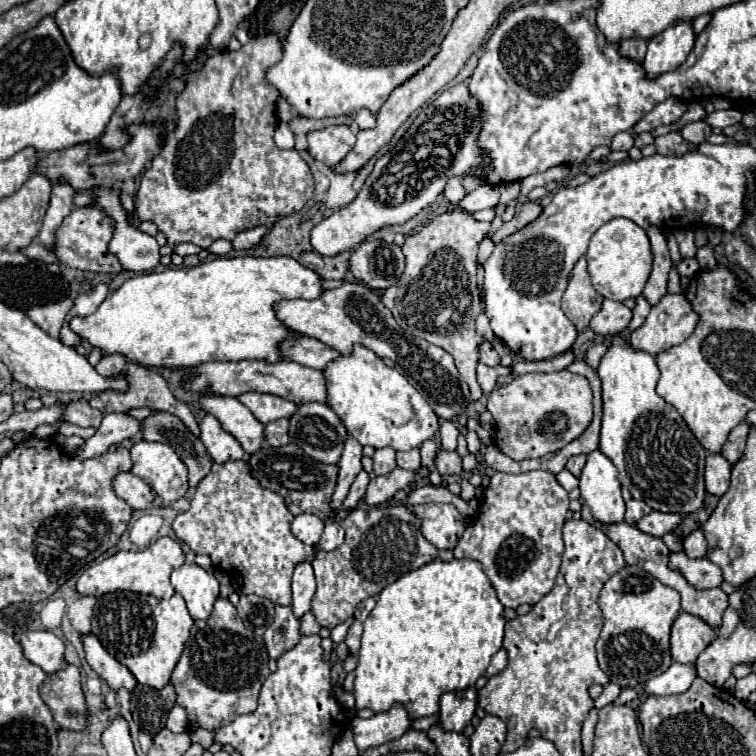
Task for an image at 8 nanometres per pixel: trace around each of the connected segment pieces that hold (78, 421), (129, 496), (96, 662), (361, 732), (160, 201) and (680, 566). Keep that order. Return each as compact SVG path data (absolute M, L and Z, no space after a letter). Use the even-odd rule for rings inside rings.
M79 399L79 401L71 401L65 405L65 413L63 419L69 423L75 423L79 427L99 427L103 413L99 409L93 409L87 405L87 401Z
M119 473L115 477L115 493L125 499L133 509L147 509L153 503L151 487L133 473Z
M93 633L81 635L81 641L85 645L85 655L87 655L87 663L89 667L111 687L111 689L119 689L119 687L127 687L129 691L135 689L137 681L131 675L131 671L121 665L115 657L111 657L103 645L99 643L99 639Z
M395 703L389 711L377 713L371 719L353 719L353 735L359 751L369 747L379 747L393 739L399 739L407 729L411 729L411 715L401 703Z
M265 35L265 37L259 37L259 39L251 39L249 45L243 45L235 53L225 51L225 53L211 55L207 59L207 63L203 65L203 69L187 75L187 85L185 85L183 93L177 97L177 103L175 103L175 109L177 109L175 127L171 131L167 131L167 135L163 139L163 145L161 145L161 151L153 157L149 169L143 173L143 179L141 179L141 185L139 185L141 193L137 191L137 199L135 199L135 213L137 213L139 221L153 221L157 225L157 229L161 233L165 233L167 243L171 247L189 241L189 243L195 243L201 249L205 249L215 239L229 239L231 241L237 233L241 233L245 229L251 229L251 227L263 225L263 223L273 223L279 217L285 217L289 213L299 211L313 197L313 177L311 177L311 171L309 171L307 163L299 157L299 153L295 149L279 149L273 141L273 127L277 127L277 115L273 117L273 111L275 111L275 103L279 99L279 91L265 79L265 71L269 67L277 65L279 61L281 61L281 43L279 43L279 39L275 35Z
M669 553L669 567L683 575L695 589L713 589L723 583L721 569L707 557L689 559L685 553Z

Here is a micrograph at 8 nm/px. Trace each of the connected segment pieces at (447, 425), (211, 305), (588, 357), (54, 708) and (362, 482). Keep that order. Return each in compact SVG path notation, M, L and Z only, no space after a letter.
M443 421L439 427L439 437L441 437L441 447L447 451L453 451L457 447L457 437L459 437L459 429L455 427L455 423L451 421Z
M217 257L217 259L211 259L211 261L203 261L199 263L197 267L183 267L183 269L165 269L161 273L143 273L143 275L137 275L137 277L131 277L127 279L117 291L113 291L101 305L99 309L93 313L93 315L87 315L87 317L81 317L81 315L75 315L71 321L69 321L69 327L73 333L77 333L81 337L81 341L89 343L91 347L97 347L101 349L103 355L113 355L113 353L119 353L123 355L125 359L133 361L133 363L139 363L143 367L153 367L153 369L165 369L165 367L195 367L199 363L205 363L205 361L243 361L243 359L267 359L267 361L275 361L275 359L281 359L281 353L279 353L279 343L289 337L289 335L297 335L293 333L291 329L287 329L285 325L281 325L273 313L273 303L275 301L281 301L281 299L295 299L295 297L301 297L301 299L315 299L321 295L321 277L299 265L295 259L291 257L269 257L269 259L263 259L263 257Z
M595 343L595 345L591 345L587 351L585 351L585 363L591 367L591 369L595 369L597 365L599 365L599 359L603 357L603 351L607 349L607 345L601 345L601 343Z
M65 665L61 671L47 675L39 689L41 699L53 713L55 723L61 729L83 731L87 729L89 709L81 687L81 671L75 665Z
M361 471L361 473L355 477L353 485L351 485L351 491L349 491L351 497L353 497L353 499L361 499L361 497L365 495L367 485L369 485L369 475L367 475L365 471Z

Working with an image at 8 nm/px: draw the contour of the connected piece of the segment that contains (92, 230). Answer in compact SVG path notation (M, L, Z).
M97 205L79 207L73 209L61 223L61 227L55 233L55 255L61 261L61 265L81 269L81 271L95 271L95 273L109 273L115 275L123 267L119 259L109 251L109 241L113 239L115 221Z

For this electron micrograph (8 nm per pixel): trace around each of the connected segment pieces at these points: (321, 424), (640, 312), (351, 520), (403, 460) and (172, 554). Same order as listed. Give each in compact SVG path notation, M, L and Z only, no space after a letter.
M303 403L289 417L291 443L321 463L337 463L347 431L325 403Z
M643 295L635 297L635 307L633 307L633 319L631 319L631 331L643 323L643 319L649 315L649 303L645 301Z
M405 505L353 509L343 521L345 541L333 551L319 551L313 563L317 593L311 601L311 611L321 627L333 629L353 617L355 607L405 575L437 557L437 547L431 545L421 533L421 519Z
M411 449L411 451L399 451L397 453L397 465L409 471L417 471L421 467L421 457L419 457L419 449Z
M161 537L141 551L117 551L115 555L103 559L101 563L89 566L89 569L80 574L75 589L79 595L89 597L101 597L113 591L135 591L153 595L157 599L169 599L173 595L169 575L179 565L183 565L183 551L179 541L171 537Z

